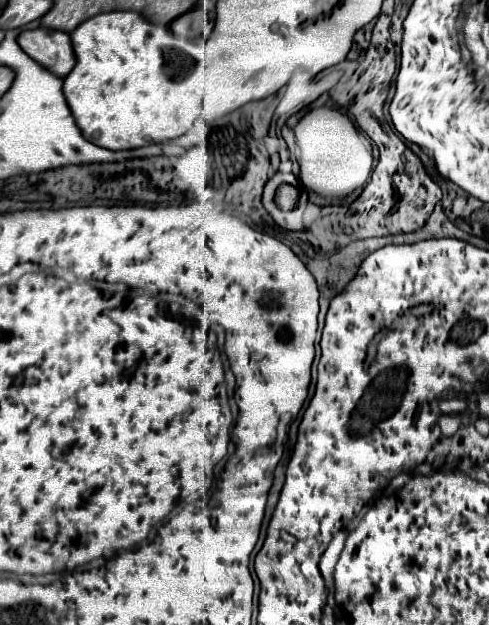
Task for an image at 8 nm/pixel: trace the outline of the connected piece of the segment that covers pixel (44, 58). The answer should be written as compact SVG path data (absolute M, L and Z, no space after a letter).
M48 28L24 30L18 36L18 44L32 60L42 64L56 76L64 78L76 64L72 42L66 32Z

